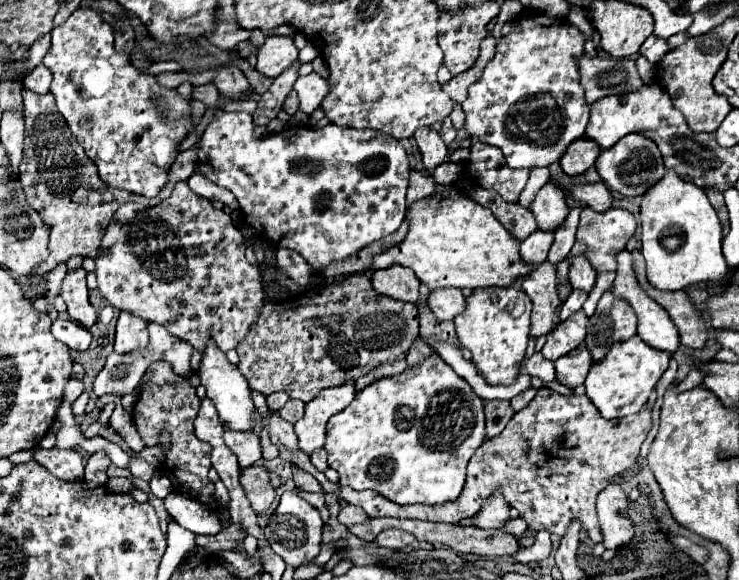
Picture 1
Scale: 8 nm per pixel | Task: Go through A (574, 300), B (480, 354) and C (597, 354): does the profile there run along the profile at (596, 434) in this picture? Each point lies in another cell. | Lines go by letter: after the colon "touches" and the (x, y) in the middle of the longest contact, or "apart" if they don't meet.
A: apart
B: apart
C: apart

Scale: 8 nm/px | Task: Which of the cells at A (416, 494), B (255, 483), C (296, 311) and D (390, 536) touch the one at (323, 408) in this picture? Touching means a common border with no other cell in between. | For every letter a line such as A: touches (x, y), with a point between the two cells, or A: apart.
A: touches (333, 415)
B: apart
C: touches (329, 387)
D: apart

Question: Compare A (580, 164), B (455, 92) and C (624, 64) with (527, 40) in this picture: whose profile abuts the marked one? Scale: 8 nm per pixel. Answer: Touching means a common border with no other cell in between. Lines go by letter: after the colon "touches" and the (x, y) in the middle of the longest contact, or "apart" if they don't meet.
A: touches (569, 145)
B: touches (471, 83)
C: touches (580, 81)

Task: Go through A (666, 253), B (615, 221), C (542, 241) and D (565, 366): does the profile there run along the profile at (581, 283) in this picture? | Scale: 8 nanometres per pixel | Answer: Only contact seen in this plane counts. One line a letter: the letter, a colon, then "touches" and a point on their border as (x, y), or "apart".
A: apart
B: touches (589, 263)
C: apart
D: apart

